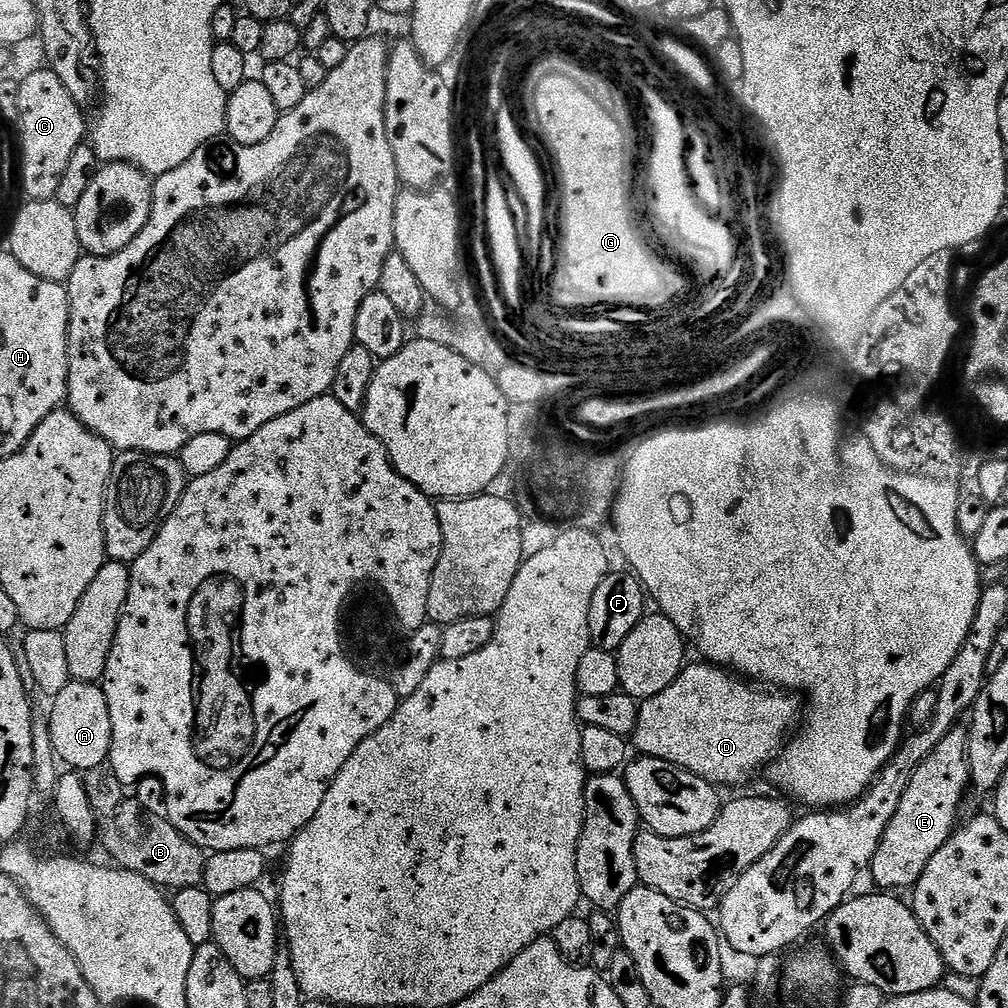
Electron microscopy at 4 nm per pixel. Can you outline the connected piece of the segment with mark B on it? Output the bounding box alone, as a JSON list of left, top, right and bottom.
[83,770,208,890]

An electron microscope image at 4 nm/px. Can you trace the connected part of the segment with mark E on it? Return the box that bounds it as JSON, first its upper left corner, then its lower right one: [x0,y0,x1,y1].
[870,726,969,890]

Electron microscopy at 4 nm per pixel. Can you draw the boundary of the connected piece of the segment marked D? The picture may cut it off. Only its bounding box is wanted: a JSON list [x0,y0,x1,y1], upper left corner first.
[630,662,801,786]

